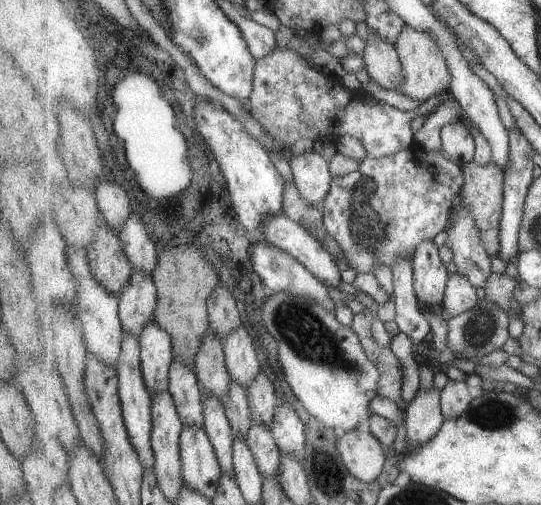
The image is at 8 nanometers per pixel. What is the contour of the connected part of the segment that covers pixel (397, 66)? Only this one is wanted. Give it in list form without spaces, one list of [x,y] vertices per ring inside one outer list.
[[[370,28],[363,60],[366,71],[374,81],[386,89],[398,91],[404,78],[397,49]]]

